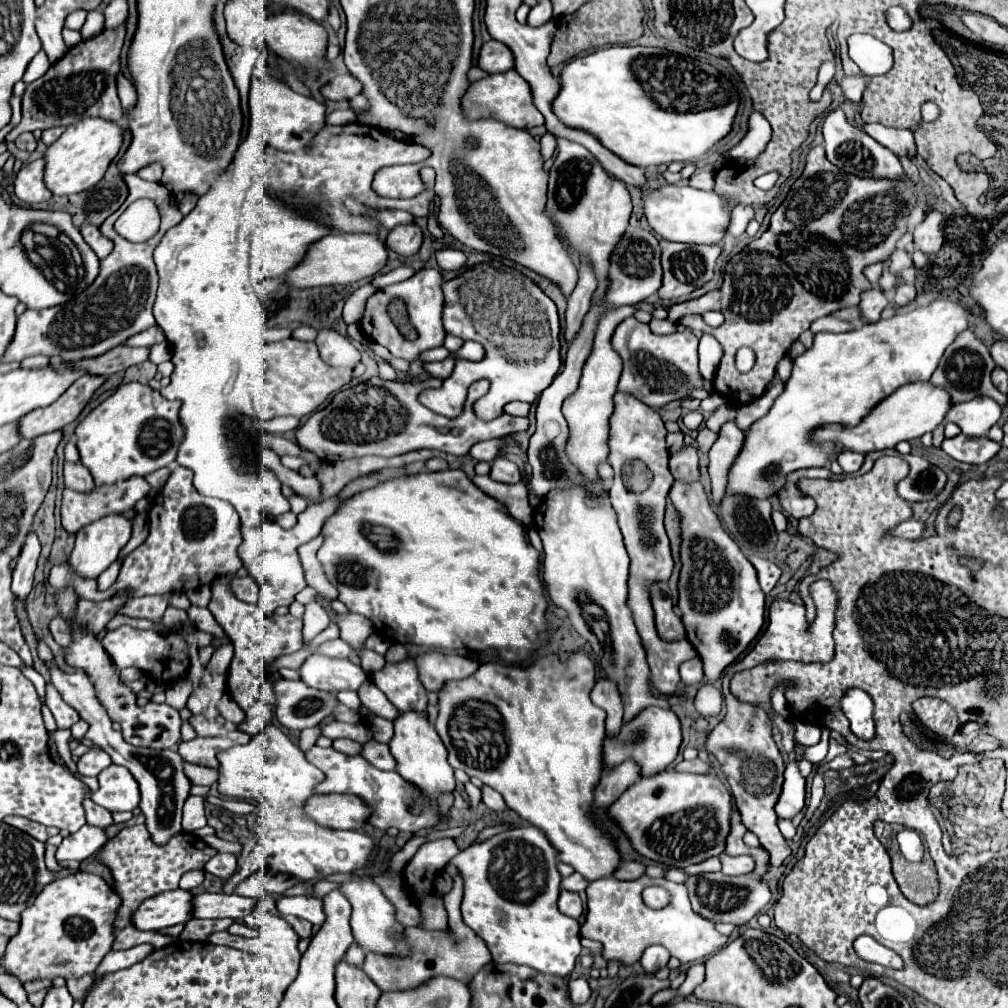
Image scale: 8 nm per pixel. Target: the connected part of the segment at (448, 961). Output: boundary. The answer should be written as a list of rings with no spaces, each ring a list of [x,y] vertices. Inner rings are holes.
[[[461,876],[455,878],[453,890],[449,894],[445,894],[445,908],[449,914],[449,928],[443,932],[435,932],[435,930],[423,930],[423,928],[407,928],[403,932],[405,940],[411,946],[409,954],[375,954],[375,952],[363,952],[361,946],[351,944],[351,948],[347,950],[347,962],[361,966],[363,962],[363,970],[367,976],[371,976],[371,980],[383,990],[411,990],[415,986],[421,986],[425,982],[429,982],[435,976],[447,976],[447,978],[455,978],[463,984],[469,984],[469,980],[485,966],[491,962],[491,954],[485,946],[485,942],[463,922],[461,918],[461,896],[463,896],[463,886],[461,886]]]

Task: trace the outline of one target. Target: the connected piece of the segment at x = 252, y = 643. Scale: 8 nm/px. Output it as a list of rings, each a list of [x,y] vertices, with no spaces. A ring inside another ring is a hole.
[[[217,578],[211,586],[211,602],[209,602],[209,610],[215,616],[217,624],[221,624],[221,628],[225,630],[225,634],[231,638],[234,646],[234,656],[227,673],[227,689],[231,698],[237,703],[239,702],[239,674],[243,674],[243,670],[247,670],[247,666],[251,662],[267,662],[271,664],[282,655],[297,652],[303,646],[303,620],[293,617],[291,614],[265,616],[259,612],[257,606],[241,602],[239,598],[235,598],[235,594],[231,592],[229,586],[229,578]]]

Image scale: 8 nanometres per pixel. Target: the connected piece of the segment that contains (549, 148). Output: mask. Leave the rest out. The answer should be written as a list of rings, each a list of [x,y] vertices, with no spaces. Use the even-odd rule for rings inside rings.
[[[547,132],[543,138],[541,138],[541,158],[543,160],[549,160],[555,152],[555,138]]]

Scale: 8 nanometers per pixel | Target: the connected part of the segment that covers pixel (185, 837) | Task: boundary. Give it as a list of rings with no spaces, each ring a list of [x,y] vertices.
[[[145,824],[123,828],[115,838],[111,838],[103,850],[97,852],[95,862],[105,864],[113,874],[113,892],[121,898],[121,906],[117,910],[115,922],[113,922],[113,946],[111,950],[129,950],[137,944],[151,942],[155,948],[163,948],[171,944],[171,938],[161,936],[159,932],[139,932],[131,926],[131,914],[137,910],[137,906],[151,896],[157,896],[161,892],[175,890],[181,876],[189,870],[203,870],[207,860],[211,860],[217,854],[215,848],[205,844],[199,836],[189,832],[179,832],[169,838],[167,844],[159,846],[153,842],[151,834],[147,832]]]

